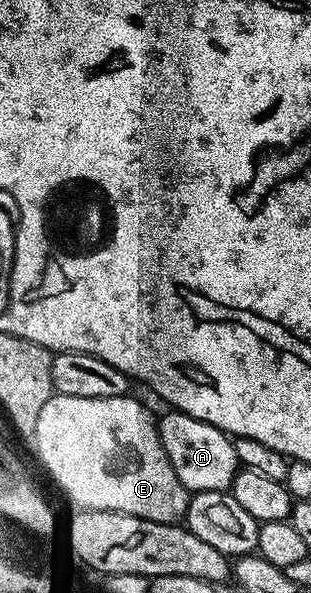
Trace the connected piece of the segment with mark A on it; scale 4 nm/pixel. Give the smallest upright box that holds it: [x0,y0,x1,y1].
[160,411,242,494]

